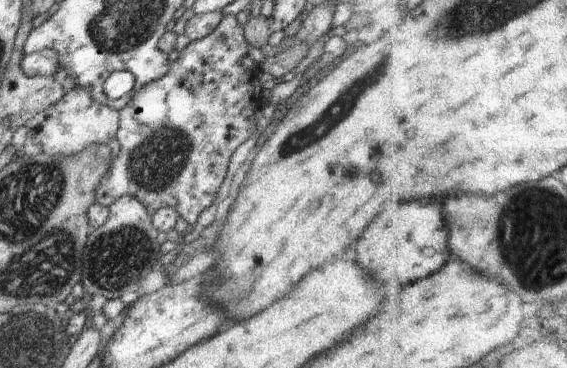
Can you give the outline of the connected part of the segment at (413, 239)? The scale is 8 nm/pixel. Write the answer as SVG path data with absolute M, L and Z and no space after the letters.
M406 199L400 205L386 205L356 239L356 263L382 283L420 281L442 271L444 265L452 259L450 231L442 231L446 227L448 225L442 207L434 203Z

